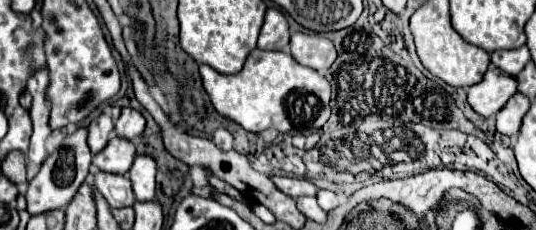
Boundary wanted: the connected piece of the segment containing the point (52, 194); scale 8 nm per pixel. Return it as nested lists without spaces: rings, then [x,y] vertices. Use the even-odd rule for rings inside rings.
[[[77,128],[73,134],[69,134],[63,144],[45,158],[41,164],[39,174],[29,180],[29,190],[27,190],[27,210],[29,214],[43,214],[49,210],[63,210],[67,204],[73,200],[77,188],[85,182],[91,166],[91,152],[87,146],[87,128]]]

